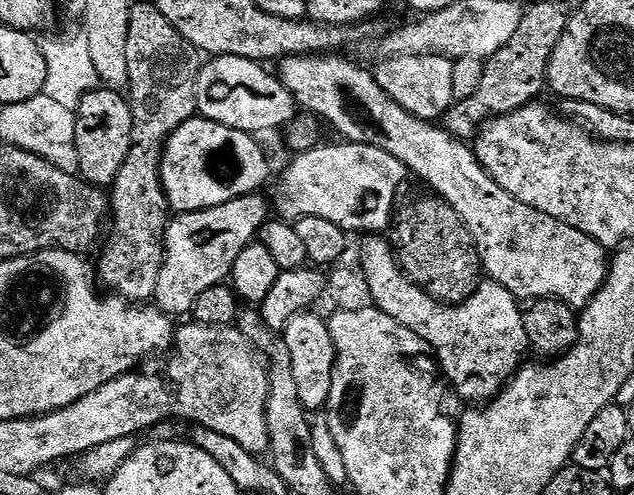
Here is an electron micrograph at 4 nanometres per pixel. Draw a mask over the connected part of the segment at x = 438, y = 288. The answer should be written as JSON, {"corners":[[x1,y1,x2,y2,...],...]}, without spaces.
{"corners":[[436,196,421,198,413,211,396,223,391,245,401,270,415,285,426,290,438,302,456,304,466,302,483,281,481,261,467,224,459,220,459,212]]}

